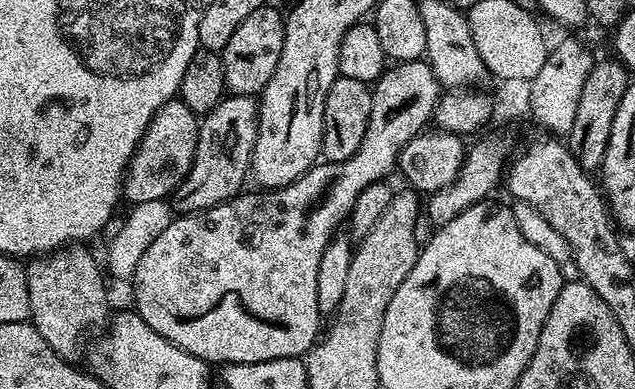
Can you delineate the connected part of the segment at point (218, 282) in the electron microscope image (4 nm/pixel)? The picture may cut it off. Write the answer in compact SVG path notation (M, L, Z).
M416 59L406 63L393 63L386 66L385 72L372 84L373 100L371 101L371 117L367 121L367 133L363 133L363 142L359 149L347 161L330 163L328 161L318 162L308 171L303 178L297 179L294 183L287 184L286 187L276 189L253 189L253 192L242 193L235 199L229 199L226 203L215 205L209 211L199 211L196 213L181 213L172 220L163 233L156 237L151 245L139 260L138 268L131 280L133 286L133 303L137 314L159 333L167 341L171 341L179 349L183 349L189 355L194 355L205 360L206 364L224 365L226 363L258 363L259 361L271 361L272 359L296 359L304 356L318 342L321 331L321 319L323 312L319 309L319 296L315 293L315 285L319 285L319 257L323 257L323 249L333 239L333 236L342 230L343 224L350 218L356 198L363 189L372 183L380 183L388 180L388 175L392 171L396 172L399 167L401 150L415 136L430 126L437 110L437 100L443 94L443 88L438 83L435 73L430 69L428 62Z

